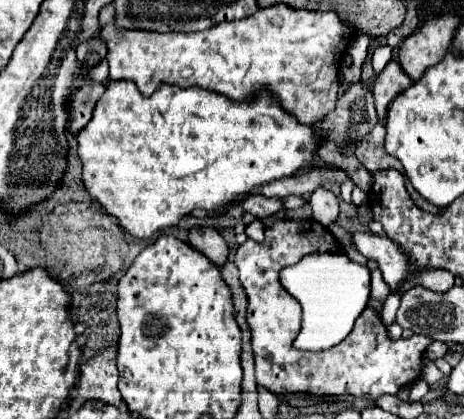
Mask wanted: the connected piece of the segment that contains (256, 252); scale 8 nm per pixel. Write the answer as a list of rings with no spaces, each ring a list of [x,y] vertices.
[[[280,219],[270,229],[262,243],[244,241],[236,253],[234,263],[240,271],[240,283],[248,293],[248,325],[252,329],[252,347],[256,357],[256,381],[272,393],[312,393],[312,395],[372,395],[378,399],[384,393],[396,395],[402,385],[420,379],[424,351],[430,343],[424,335],[408,339],[390,339],[380,315],[366,307],[356,321],[356,327],[336,347],[328,351],[294,349],[292,341],[300,331],[300,305],[284,287],[280,287],[280,271],[298,263],[304,255],[338,251],[334,237],[314,219]]]

